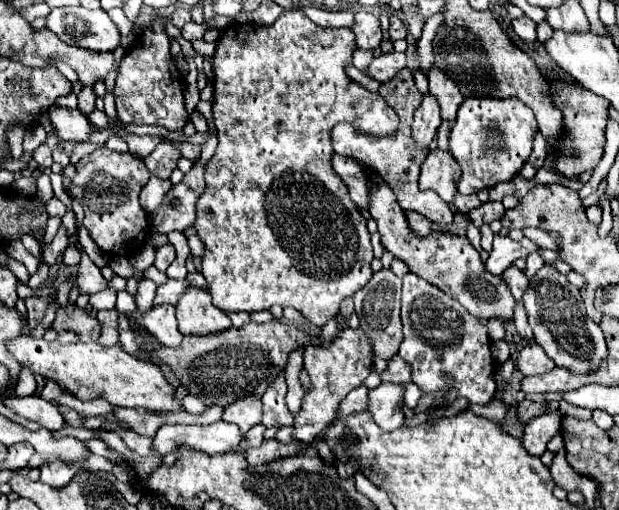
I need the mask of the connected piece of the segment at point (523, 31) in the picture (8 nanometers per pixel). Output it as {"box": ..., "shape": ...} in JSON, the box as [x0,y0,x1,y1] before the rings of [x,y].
{"box":[511,16,537,42],"shape":[[[523,16],[519,20],[513,20],[511,24],[513,24],[513,28],[515,28],[515,32],[517,32],[519,38],[529,40],[529,42],[535,42],[537,40],[537,26],[535,26],[533,20],[529,20],[529,18]]]}

